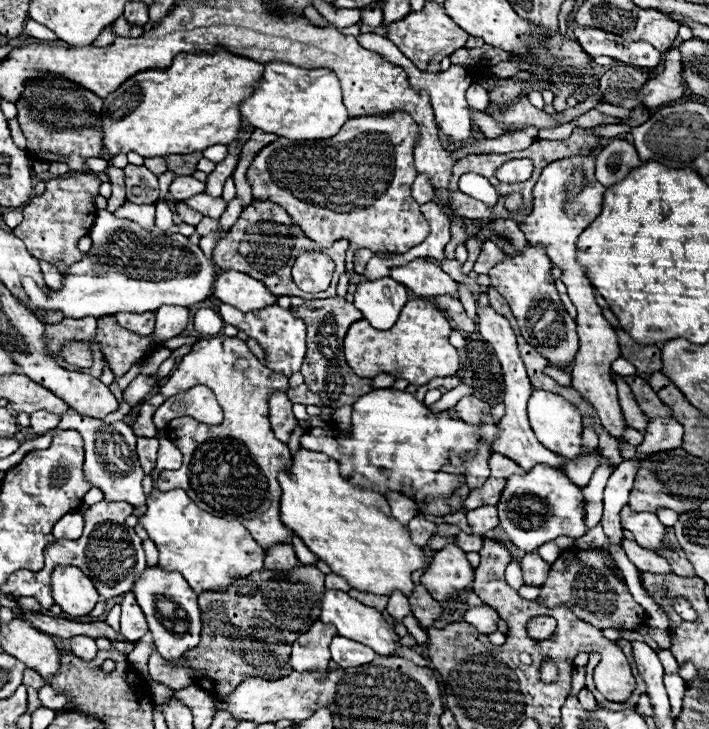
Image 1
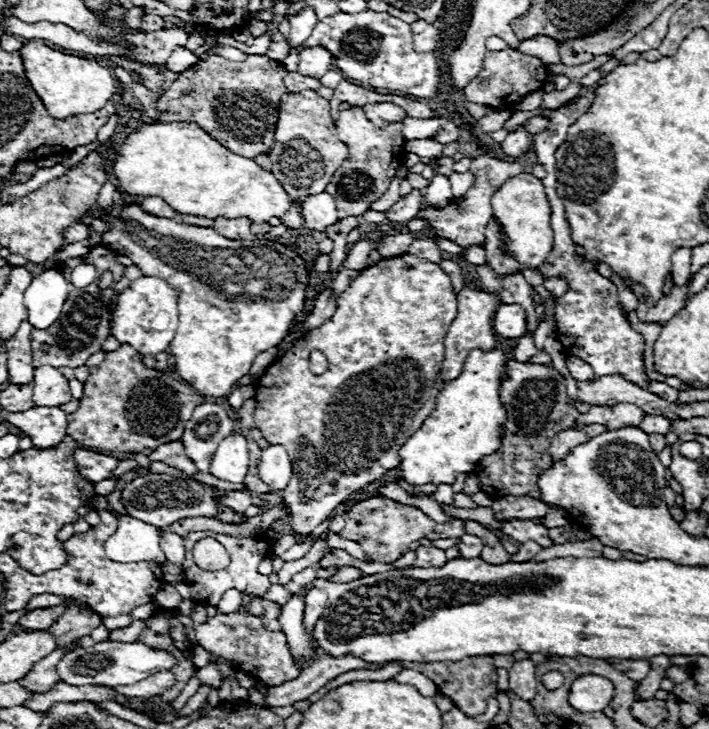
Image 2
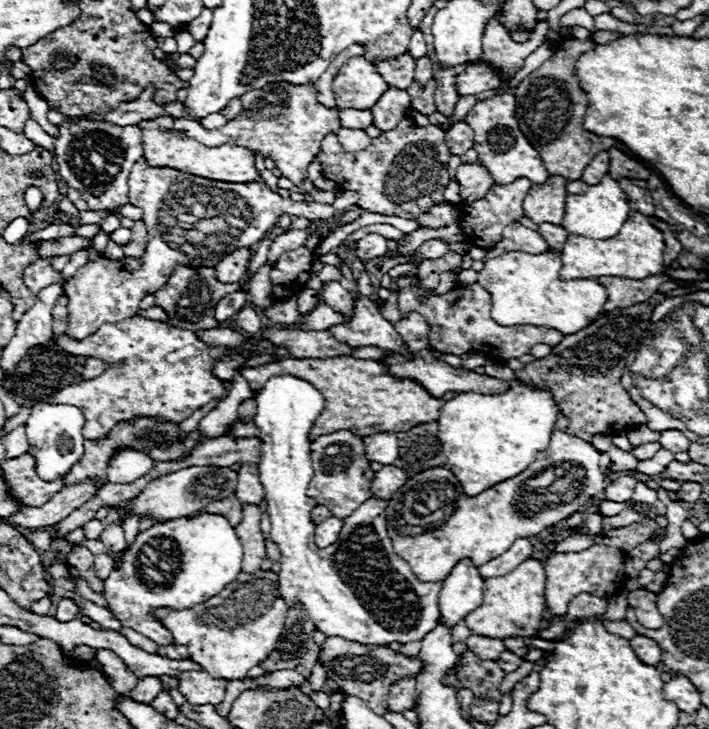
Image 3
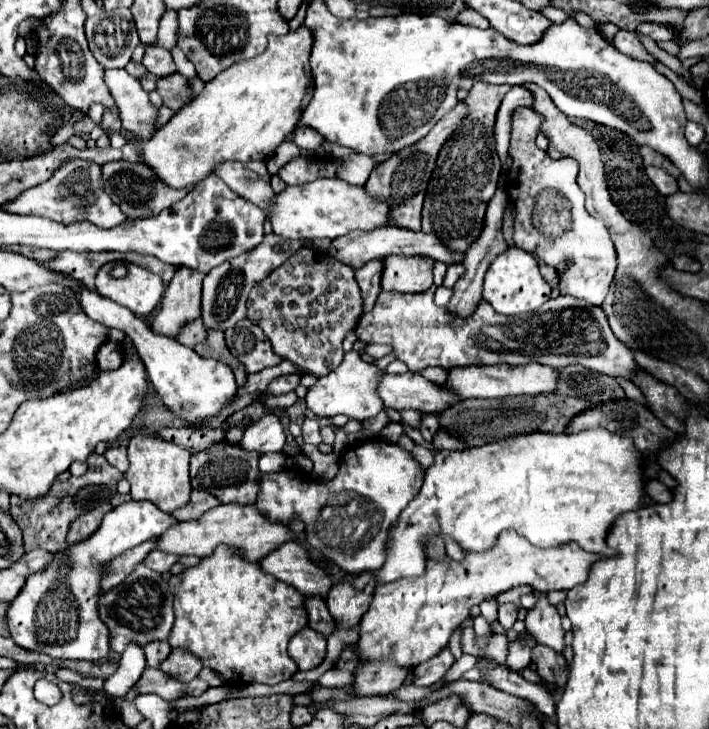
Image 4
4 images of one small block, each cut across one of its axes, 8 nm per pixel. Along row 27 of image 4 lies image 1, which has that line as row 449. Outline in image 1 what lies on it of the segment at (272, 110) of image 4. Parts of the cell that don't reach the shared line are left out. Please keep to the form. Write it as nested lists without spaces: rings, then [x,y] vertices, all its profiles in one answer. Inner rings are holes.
[[[300,448],[298,454],[292,458],[292,472],[278,478],[282,484],[282,522],[298,534],[306,546],[324,560],[334,574],[342,576],[354,590],[380,594],[380,596],[392,596],[394,590],[402,592],[406,598],[410,598],[414,590],[412,572],[420,568],[430,566],[430,556],[426,554],[424,546],[416,546],[410,538],[408,526],[400,524],[396,518],[388,516],[384,512],[384,496],[372,490],[362,490],[354,484],[350,484],[340,474],[340,464],[332,458],[328,458],[322,452],[310,452]]]

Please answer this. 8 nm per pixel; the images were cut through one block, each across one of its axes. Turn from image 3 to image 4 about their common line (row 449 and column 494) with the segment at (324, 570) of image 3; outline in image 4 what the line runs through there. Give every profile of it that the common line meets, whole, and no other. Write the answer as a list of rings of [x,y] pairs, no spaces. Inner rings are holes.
[[[508,248],[502,252],[488,268],[484,278],[484,290],[482,298],[492,304],[492,308],[500,314],[524,314],[524,312],[536,312],[548,298],[550,298],[550,286],[538,272],[538,262],[532,254],[524,252],[522,248]]]

